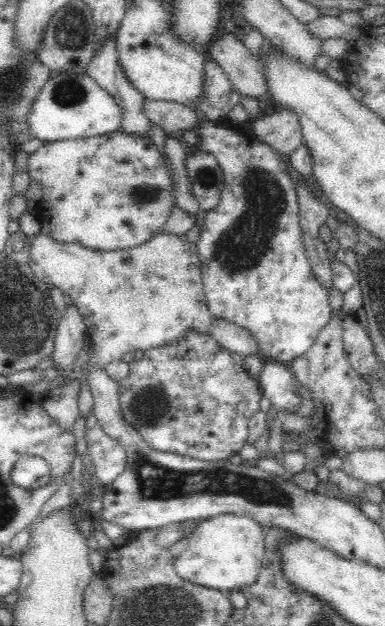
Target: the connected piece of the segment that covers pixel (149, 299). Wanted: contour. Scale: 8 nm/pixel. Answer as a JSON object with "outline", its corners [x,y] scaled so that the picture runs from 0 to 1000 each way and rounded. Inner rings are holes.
{"outline":[[[101,371],[81,377],[81,401],[70,423],[75,423],[75,428],[96,444],[109,446],[117,454],[153,460],[153,463],[179,476],[184,486],[200,490],[200,497],[205,497],[205,502],[216,506],[216,513],[221,513],[226,542],[236,546],[236,556],[229,562],[231,575],[226,575],[226,578],[234,586],[247,586],[247,589],[268,589],[275,581],[314,573],[314,569],[330,565],[330,562],[345,564],[356,559],[369,559],[371,562],[382,558],[436,551],[442,546],[462,545],[491,529],[545,534],[545,527],[551,526],[551,514],[558,508],[545,500],[545,492],[540,490],[540,482],[530,471],[519,411],[514,409],[509,388],[491,387],[491,383],[486,383],[486,375],[418,371],[400,374],[382,387],[374,387],[374,390],[366,390],[364,393],[330,396],[325,399],[262,403],[218,396],[218,393],[195,388],[153,387],[127,374]]]}

